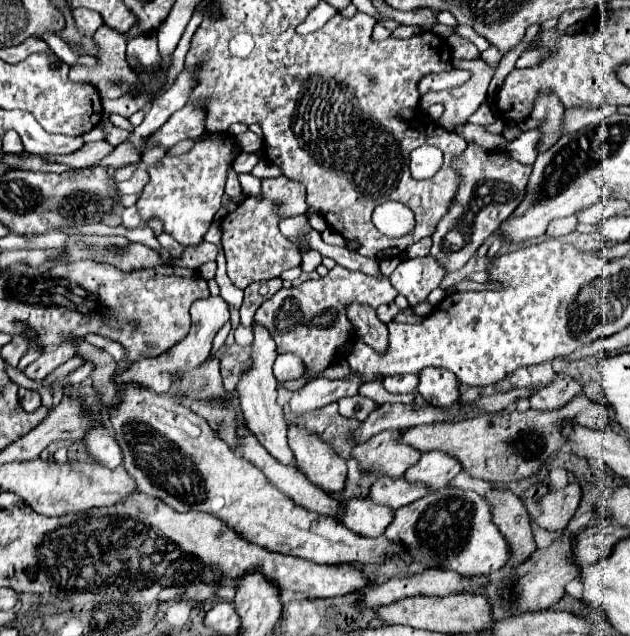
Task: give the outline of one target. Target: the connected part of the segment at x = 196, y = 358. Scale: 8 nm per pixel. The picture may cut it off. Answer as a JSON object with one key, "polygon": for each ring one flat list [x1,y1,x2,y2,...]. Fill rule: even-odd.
{"polygon":[[207,298,207,300,197,300,191,306,191,330,189,334,175,344,171,350,167,350,161,356,155,358,143,358,139,362,135,362,129,370,125,370,123,374,115,376,115,386,123,386,123,384,139,384,143,388,151,388,153,392,165,394,171,390,171,384,175,382,175,376,183,374,183,372,191,372,195,370,199,364,203,364,209,356,211,350,211,342,215,338,215,334,219,332,219,328,229,320,229,310,227,310,227,302,223,298]]}

